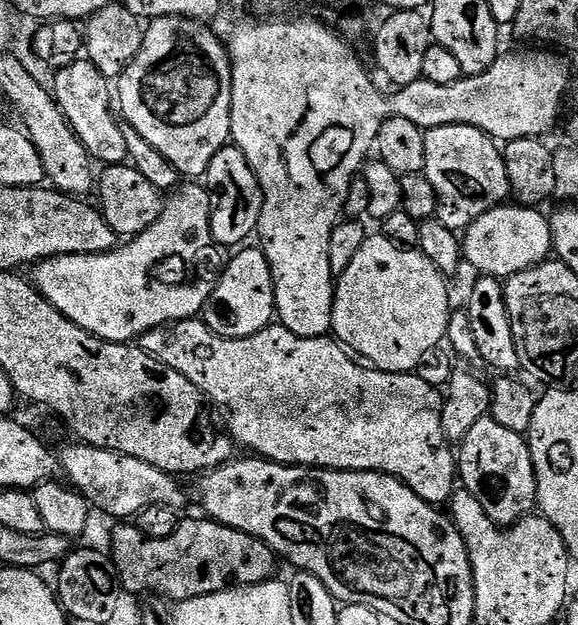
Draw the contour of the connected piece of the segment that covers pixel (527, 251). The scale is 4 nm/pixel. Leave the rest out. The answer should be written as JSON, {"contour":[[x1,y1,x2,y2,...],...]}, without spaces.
{"contour":[[502,204,493,210,489,210,479,220,469,225,469,229,463,234,463,258,466,263,470,262,481,276,488,276,498,280,506,280,523,272,532,266,546,261,554,253,553,233,549,227,549,218,541,215,540,209,520,204]]}

